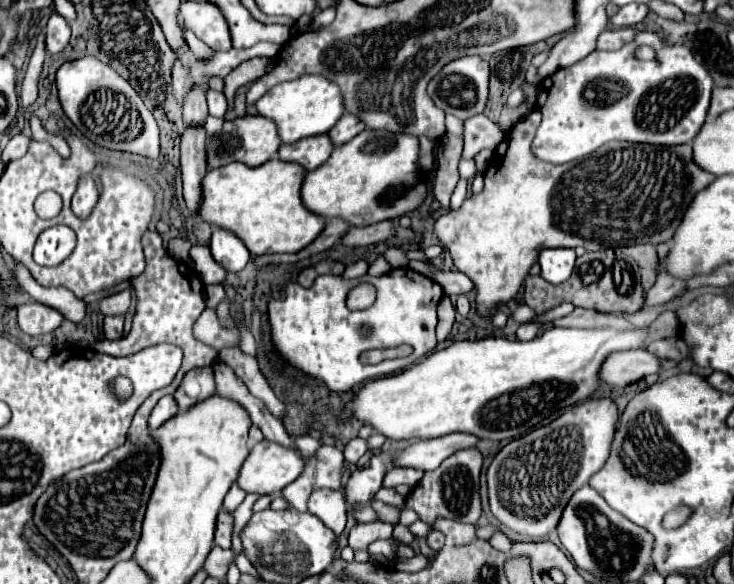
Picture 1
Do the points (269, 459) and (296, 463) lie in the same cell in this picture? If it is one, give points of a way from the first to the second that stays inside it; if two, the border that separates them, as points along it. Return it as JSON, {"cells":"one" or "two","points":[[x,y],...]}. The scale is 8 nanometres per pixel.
{"cells":"one","points":[[283,459]]}

